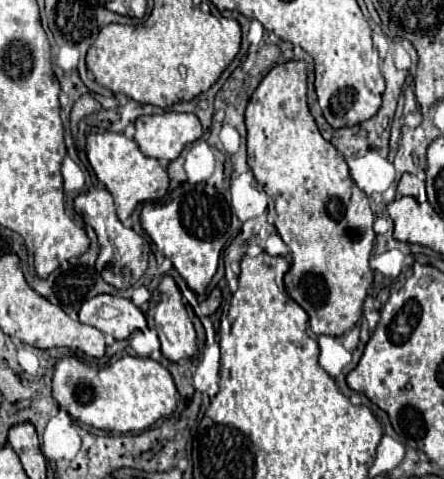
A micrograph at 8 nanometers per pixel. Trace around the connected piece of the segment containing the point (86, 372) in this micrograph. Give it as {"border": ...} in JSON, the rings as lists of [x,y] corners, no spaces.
{"border":[[[64,357],[54,367],[52,395],[56,403],[78,421],[104,431],[144,431],[176,409],[176,387],[166,367],[150,357],[122,357],[102,371],[92,371],[74,357]]]}

